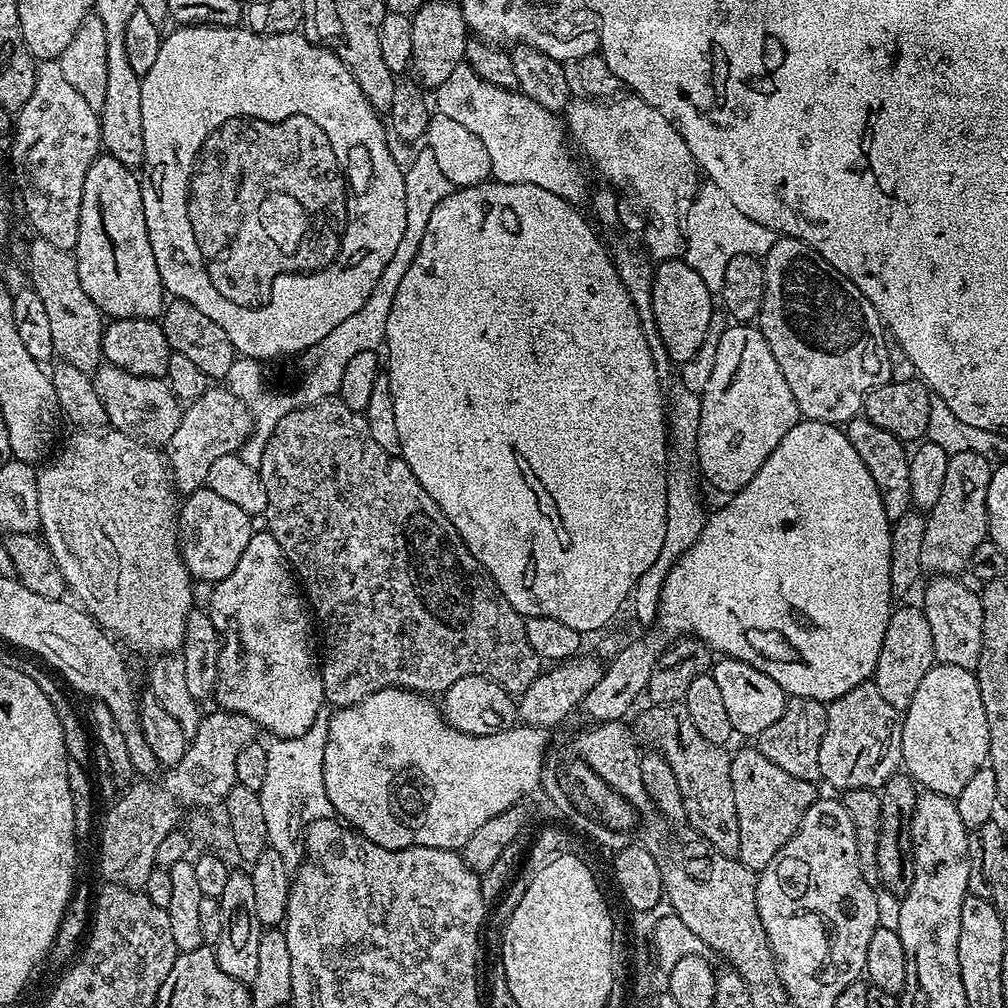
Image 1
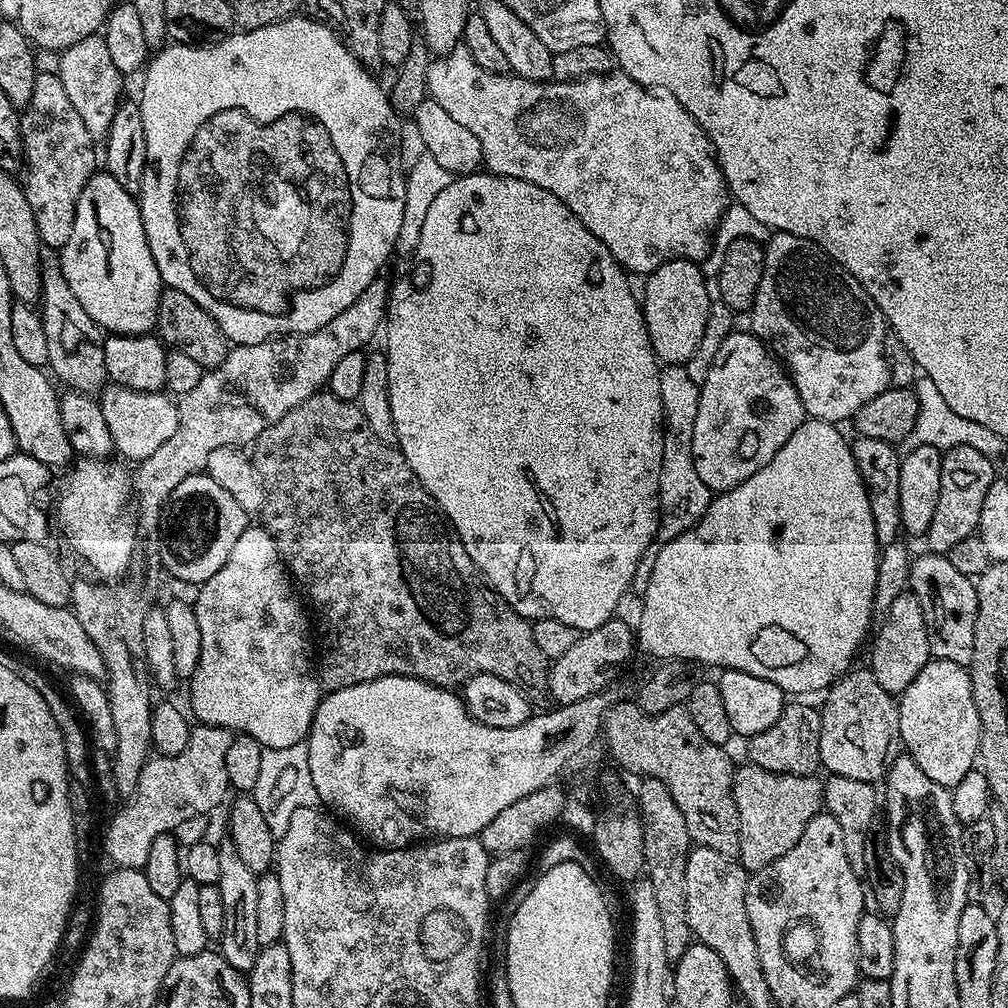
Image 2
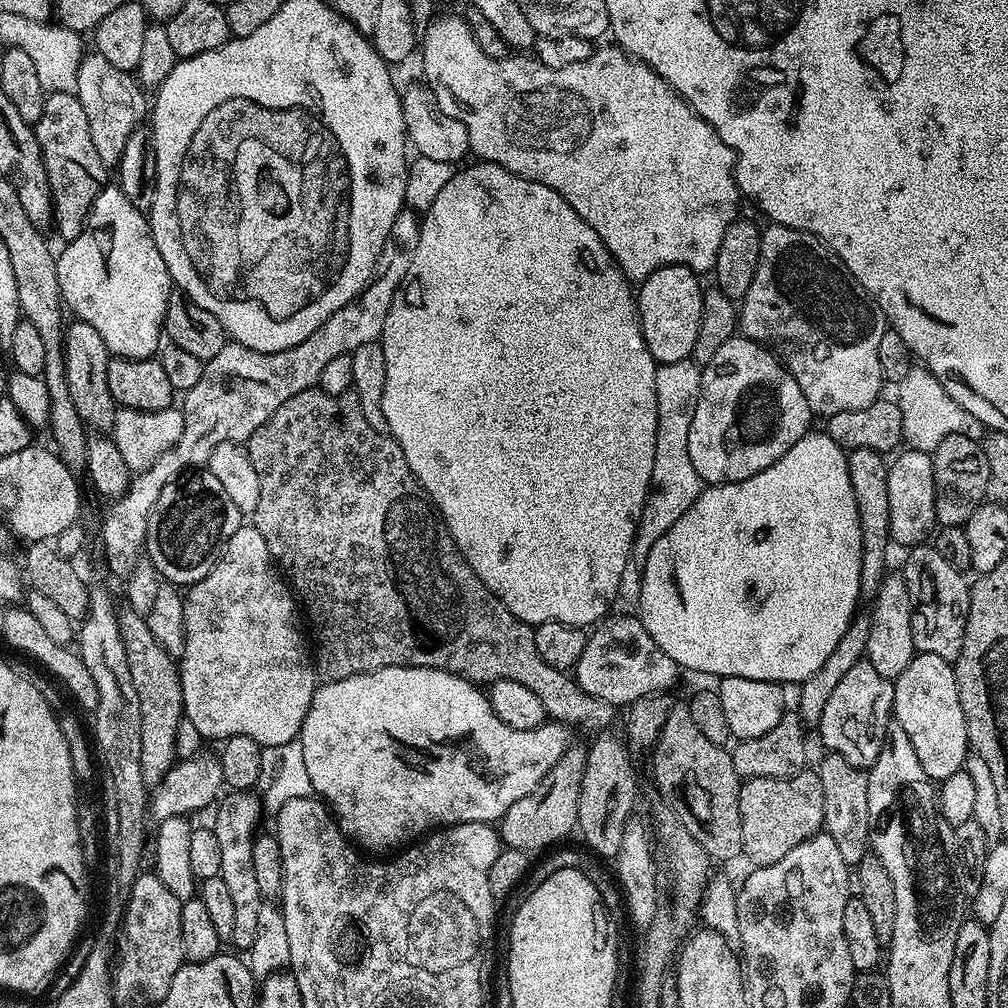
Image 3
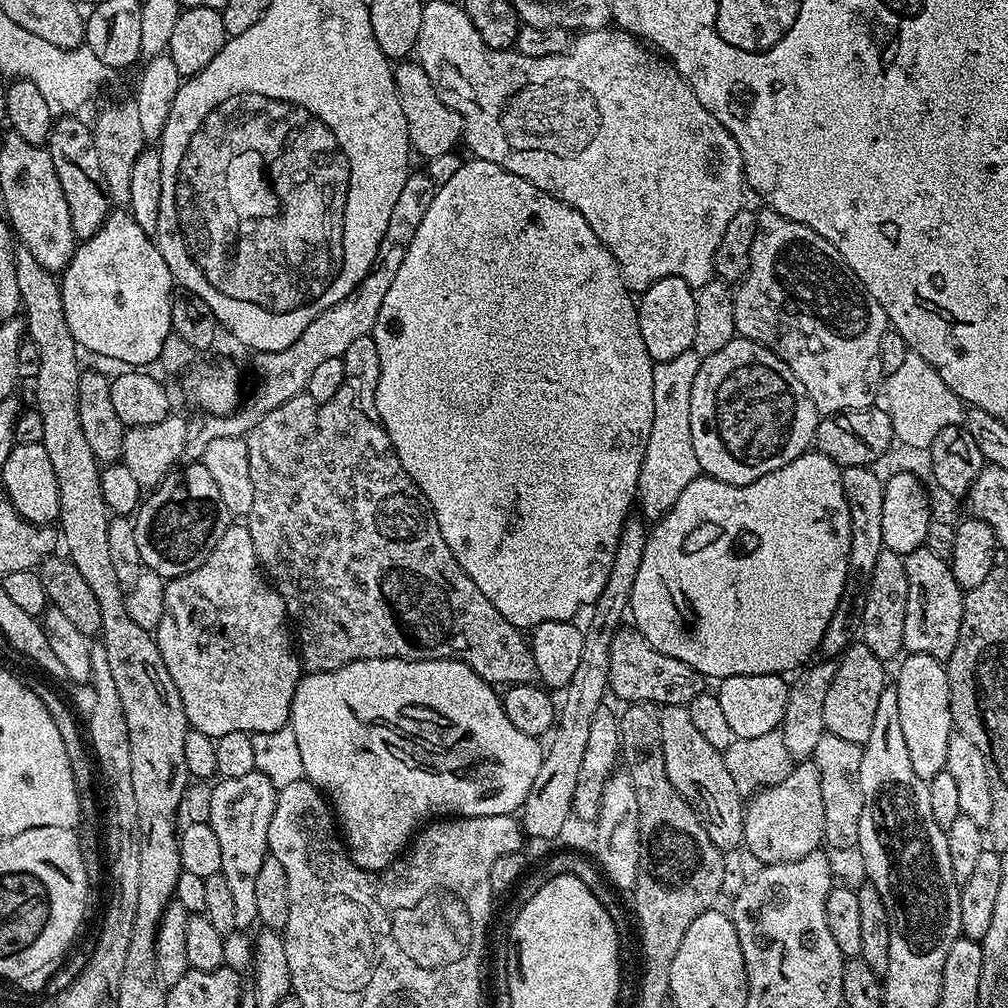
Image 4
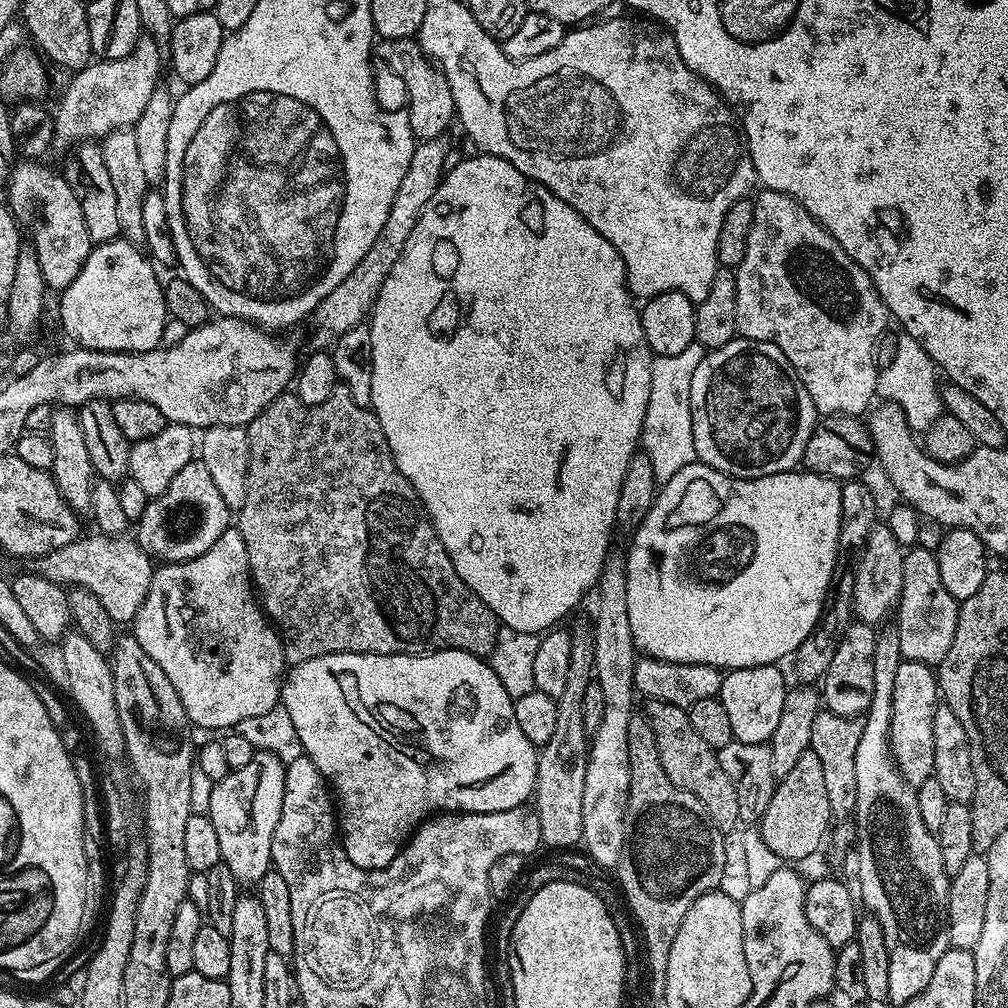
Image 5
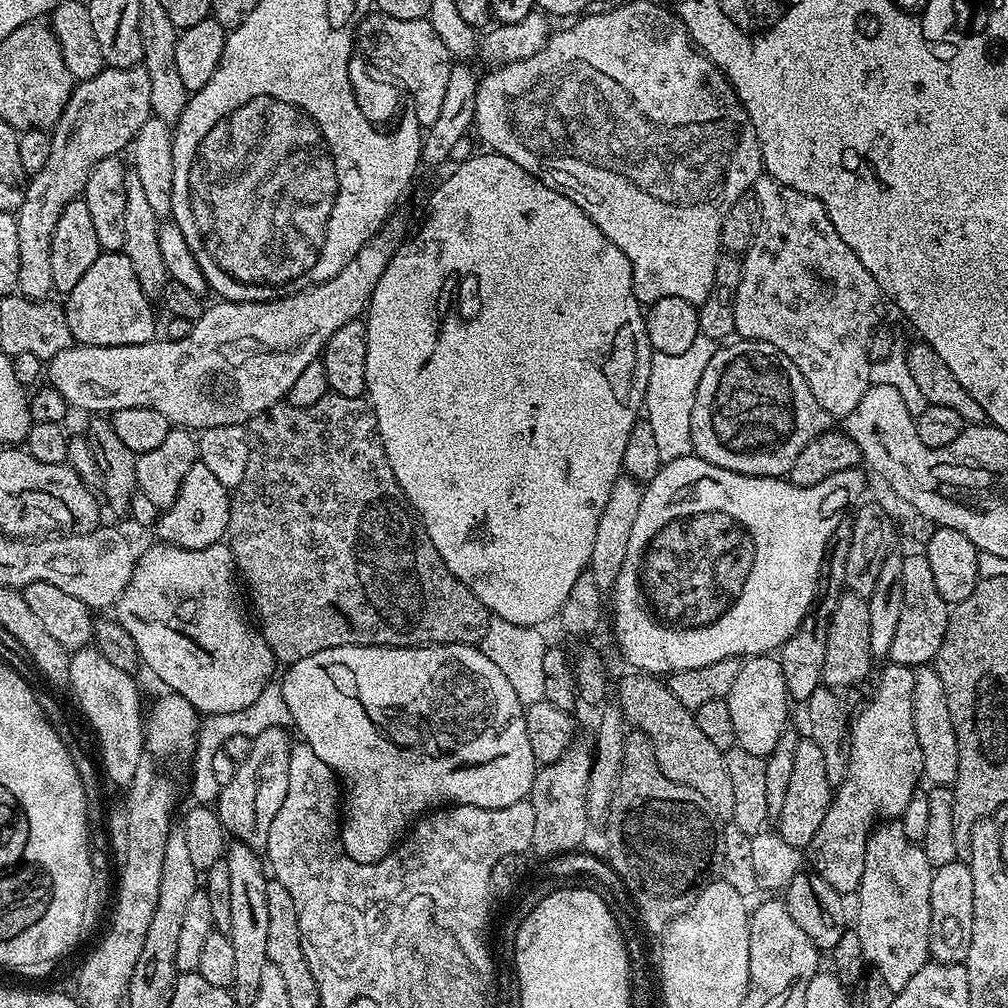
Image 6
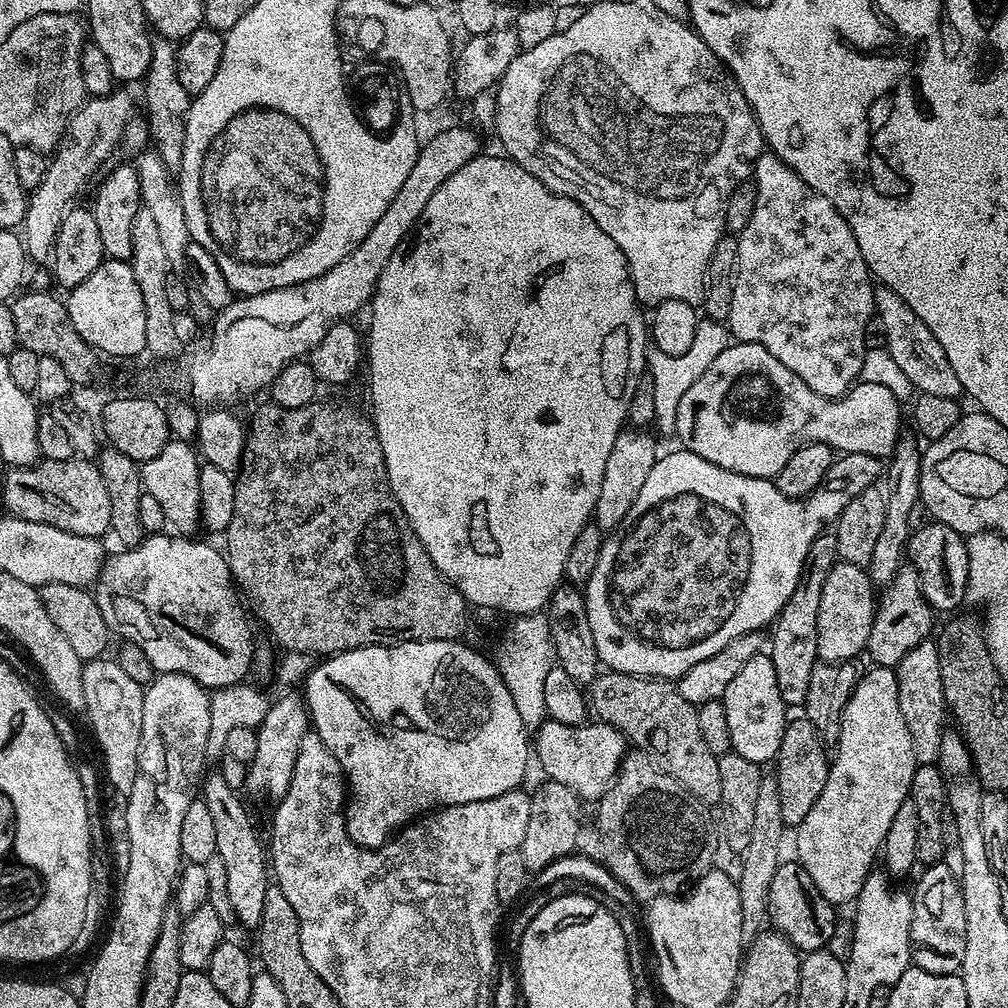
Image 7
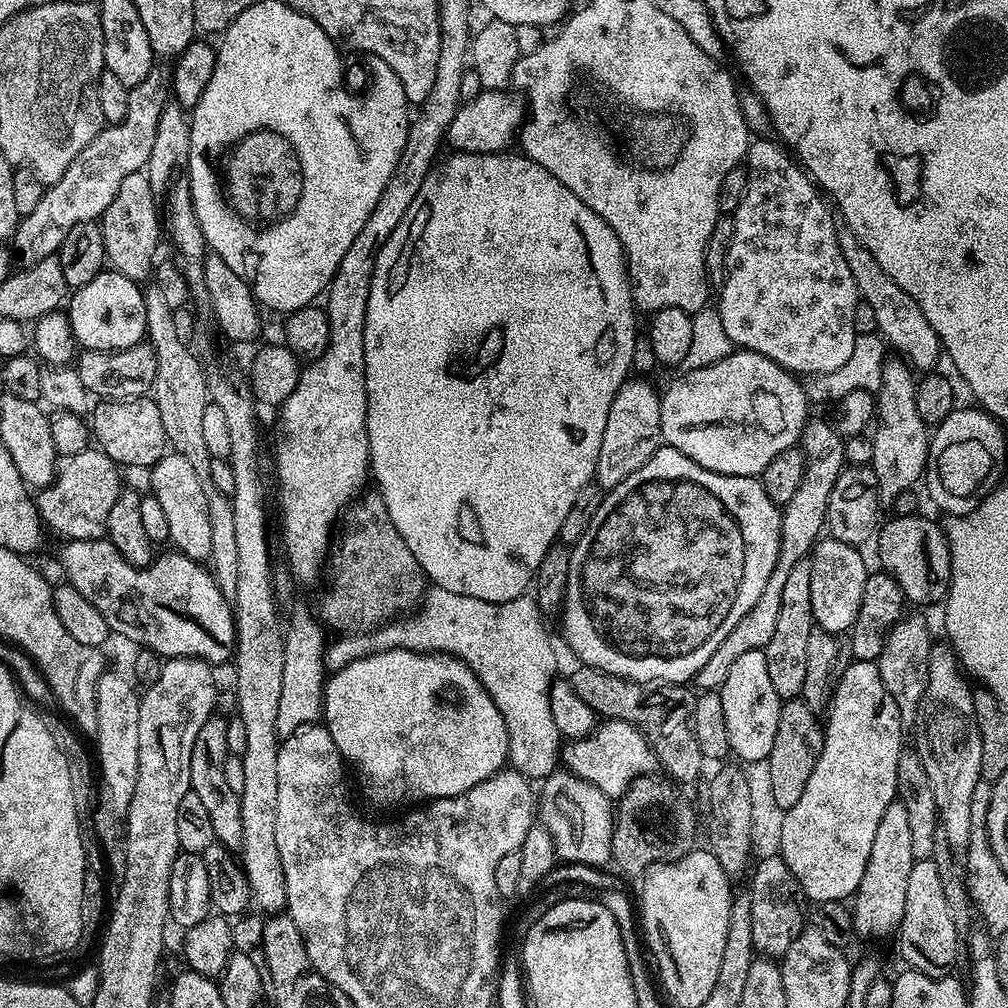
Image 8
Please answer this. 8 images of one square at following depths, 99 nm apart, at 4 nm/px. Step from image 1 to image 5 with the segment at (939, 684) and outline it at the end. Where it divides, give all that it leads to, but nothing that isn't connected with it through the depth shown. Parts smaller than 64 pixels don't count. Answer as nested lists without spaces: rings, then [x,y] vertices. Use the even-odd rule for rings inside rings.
[[[904,660],[894,678],[894,702],[888,740],[892,744],[892,757],[906,778],[906,782],[919,786],[934,775],[934,710],[938,703],[938,676],[929,665]]]

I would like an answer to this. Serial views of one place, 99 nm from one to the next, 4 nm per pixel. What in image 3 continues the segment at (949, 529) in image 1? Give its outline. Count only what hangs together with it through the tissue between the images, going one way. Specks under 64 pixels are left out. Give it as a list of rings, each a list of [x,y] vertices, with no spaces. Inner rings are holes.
[[[950,434],[950,438],[942,438],[938,446],[931,453],[934,466],[934,486],[936,487],[936,522],[945,528],[958,528],[978,510],[980,504],[985,503],[988,484],[993,483],[990,474],[990,462],[986,462],[984,445],[980,440],[966,438],[966,434]]]

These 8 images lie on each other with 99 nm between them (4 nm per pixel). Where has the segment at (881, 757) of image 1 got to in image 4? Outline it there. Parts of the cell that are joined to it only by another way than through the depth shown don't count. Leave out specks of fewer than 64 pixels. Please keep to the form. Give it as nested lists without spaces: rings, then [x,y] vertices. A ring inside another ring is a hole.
[[[862,642],[848,645],[836,665],[834,682],[830,682],[830,691],[826,694],[826,706],[822,706],[822,718],[827,732],[861,746],[868,741],[874,726],[874,714],[878,711],[878,698],[882,698],[882,690],[886,686],[884,668],[885,661],[879,660],[870,646]]]

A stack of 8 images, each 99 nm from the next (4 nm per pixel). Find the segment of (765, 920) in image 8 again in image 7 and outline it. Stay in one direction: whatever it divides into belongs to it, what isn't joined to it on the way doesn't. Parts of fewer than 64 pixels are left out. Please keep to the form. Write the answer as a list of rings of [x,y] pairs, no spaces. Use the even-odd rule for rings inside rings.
[[[799,862],[780,863],[770,878],[767,919],[771,927],[786,937],[801,953],[819,952],[834,934],[838,919],[837,909],[810,882],[810,874]]]

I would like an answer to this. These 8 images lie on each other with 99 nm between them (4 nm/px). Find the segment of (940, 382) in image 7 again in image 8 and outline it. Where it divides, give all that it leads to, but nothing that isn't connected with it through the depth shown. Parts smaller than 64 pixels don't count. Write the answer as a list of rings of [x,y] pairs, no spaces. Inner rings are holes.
[[[840,230],[836,237],[846,258],[846,266],[850,266],[850,274],[854,274],[854,282],[860,291],[862,303],[874,309],[878,321],[877,333],[886,341],[887,347],[891,351],[893,348],[896,351],[893,353],[903,357],[917,373],[931,373],[940,356],[942,360],[942,345],[938,334],[934,334],[934,326],[926,322],[926,314],[922,314],[918,302],[914,302],[914,298],[910,298],[910,294],[906,294],[906,290],[902,290],[902,286],[898,286],[898,282],[894,282],[894,278],[890,278],[886,270],[882,270],[882,266],[878,266],[874,254],[870,254],[870,250],[866,250],[866,246],[858,242],[856,235]]]

